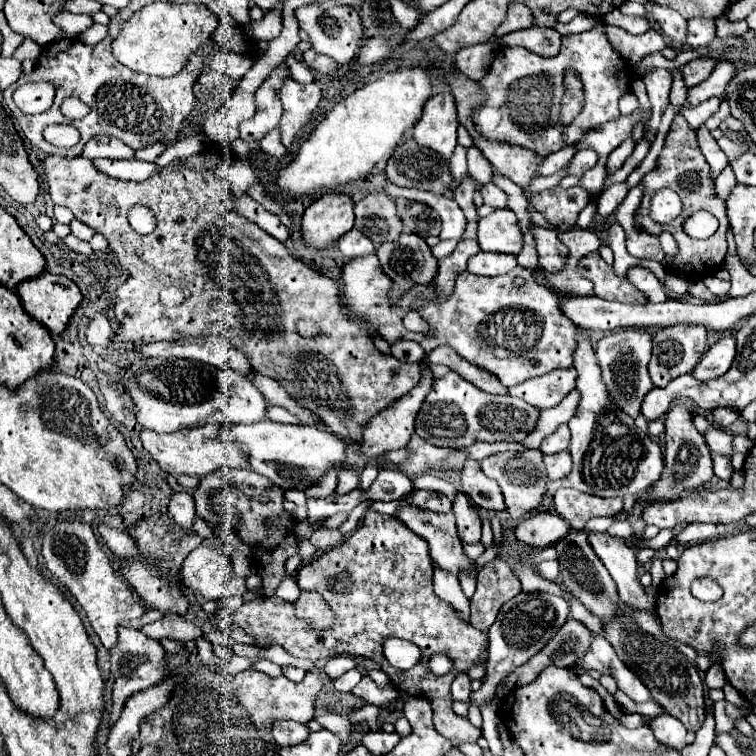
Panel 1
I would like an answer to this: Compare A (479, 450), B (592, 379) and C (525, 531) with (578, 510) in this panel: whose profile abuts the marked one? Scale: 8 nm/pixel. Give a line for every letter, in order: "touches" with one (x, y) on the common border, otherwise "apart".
A: apart
B: touches (585, 492)
C: touches (563, 518)

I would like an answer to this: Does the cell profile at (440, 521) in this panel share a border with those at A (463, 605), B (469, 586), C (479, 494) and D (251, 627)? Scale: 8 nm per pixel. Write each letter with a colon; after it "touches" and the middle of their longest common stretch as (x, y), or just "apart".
A: touches (446, 570)
B: touches (466, 570)
C: apart
D: touches (418, 535)

